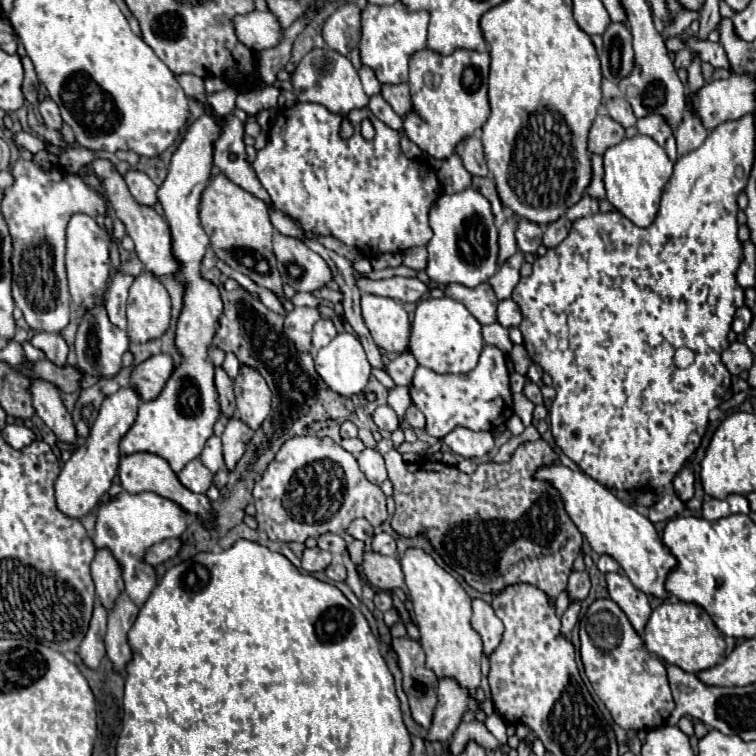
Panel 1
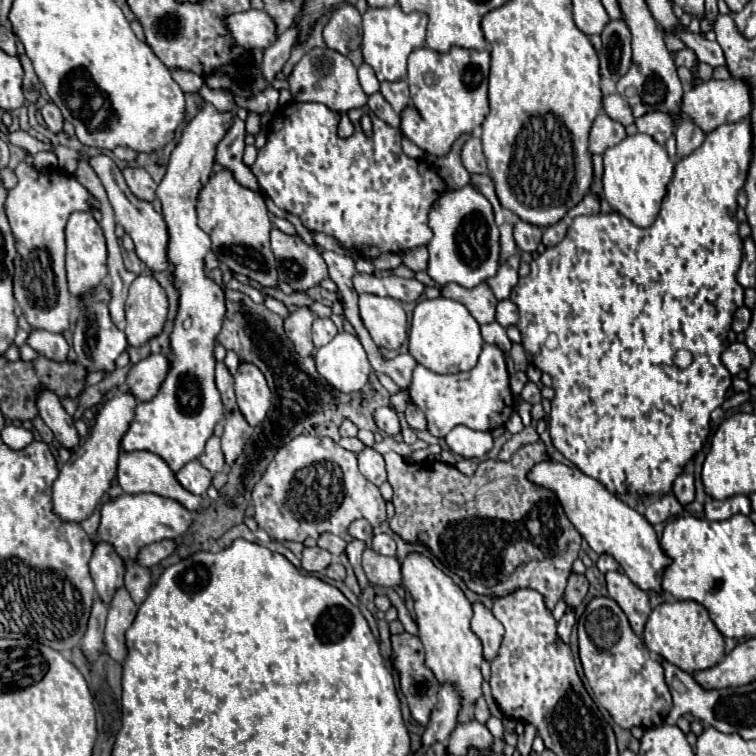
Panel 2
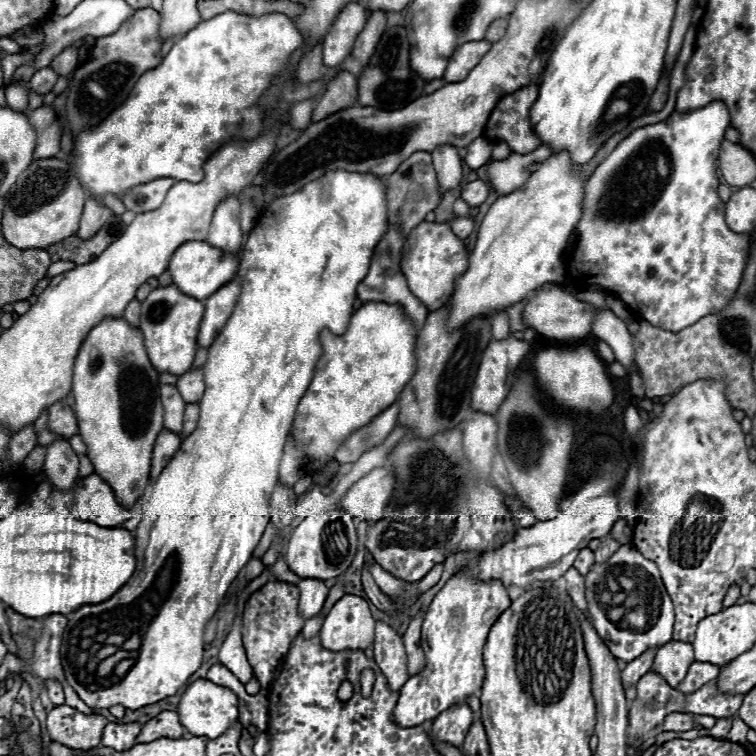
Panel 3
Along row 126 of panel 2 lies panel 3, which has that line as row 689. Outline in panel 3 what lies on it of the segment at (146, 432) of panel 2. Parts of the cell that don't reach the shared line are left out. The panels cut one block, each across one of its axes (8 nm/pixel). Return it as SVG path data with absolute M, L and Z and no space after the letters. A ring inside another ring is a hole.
M196 680L184 690L178 704L178 716L180 716L180 724L186 728L188 734L206 736L214 740L238 718L238 698L234 696L232 690L224 686L218 686L210 680Z

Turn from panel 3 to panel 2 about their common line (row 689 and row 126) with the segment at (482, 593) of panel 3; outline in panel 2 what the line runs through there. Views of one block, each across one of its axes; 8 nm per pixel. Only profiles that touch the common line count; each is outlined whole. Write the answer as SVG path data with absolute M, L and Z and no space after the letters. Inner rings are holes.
M430 48L414 50L408 58L408 84L414 108L408 106L400 114L402 134L424 152L446 156L462 134L472 134L488 116L488 68L488 52L464 48L452 48L446 54Z

